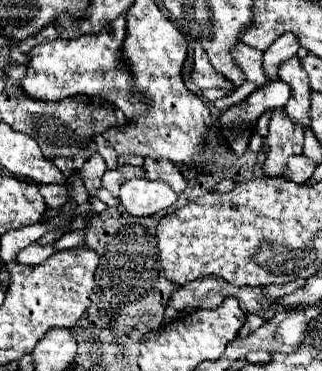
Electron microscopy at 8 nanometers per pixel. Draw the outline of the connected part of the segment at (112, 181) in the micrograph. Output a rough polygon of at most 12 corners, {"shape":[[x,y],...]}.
{"shape":[[106,170],[102,186],[118,196],[120,184],[124,178],[120,178],[118,170]]}

